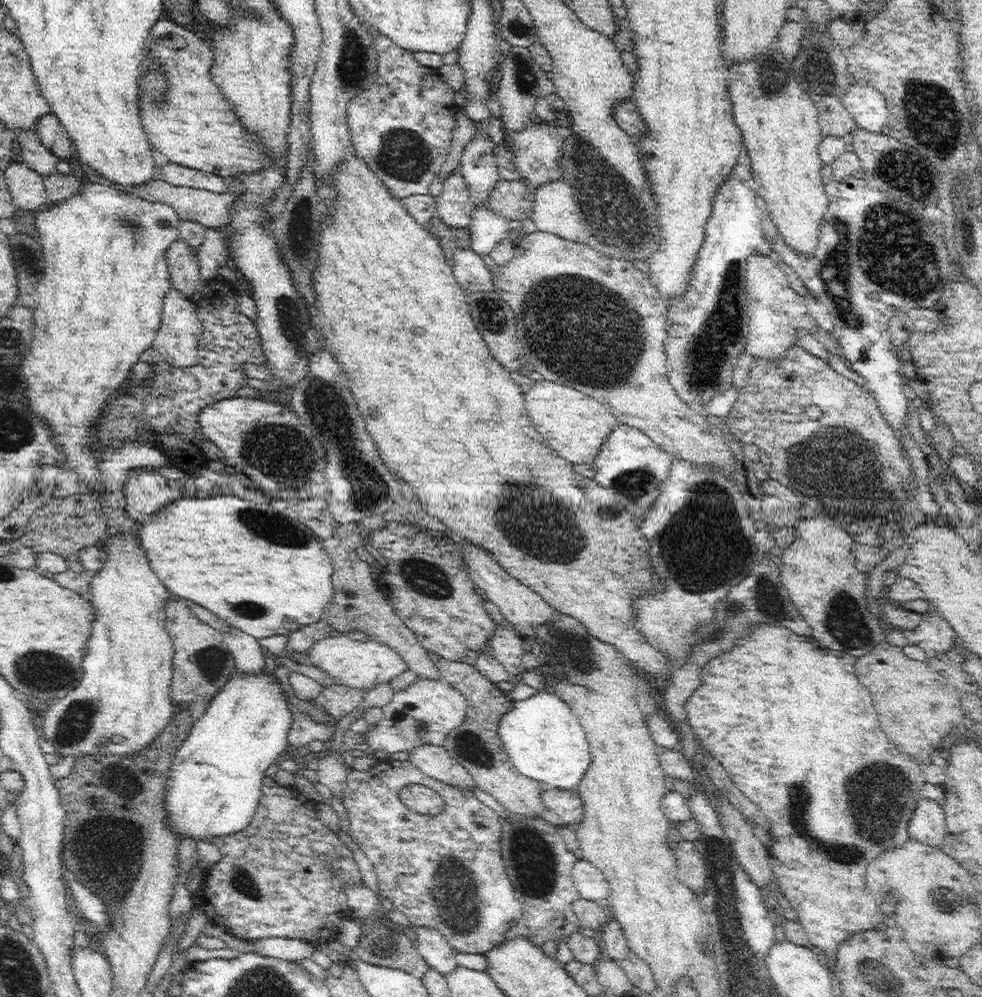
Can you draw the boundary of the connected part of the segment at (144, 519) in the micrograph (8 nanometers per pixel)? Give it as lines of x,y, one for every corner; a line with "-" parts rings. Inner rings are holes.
140,472
126,480
123,511
137,527
154,522
158,512
175,500
167,481
146,472

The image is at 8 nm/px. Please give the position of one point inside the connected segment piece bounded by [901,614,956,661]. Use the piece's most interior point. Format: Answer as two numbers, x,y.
932,634

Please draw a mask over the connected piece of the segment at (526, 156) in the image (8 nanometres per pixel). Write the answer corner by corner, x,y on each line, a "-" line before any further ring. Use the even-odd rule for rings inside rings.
544,122
514,134
512,154
520,178
530,180
536,186
558,176
557,158
561,153
561,140
569,133
569,127

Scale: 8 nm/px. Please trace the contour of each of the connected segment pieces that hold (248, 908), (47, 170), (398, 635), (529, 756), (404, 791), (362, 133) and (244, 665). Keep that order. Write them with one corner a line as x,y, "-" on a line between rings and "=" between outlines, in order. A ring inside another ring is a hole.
265,776
259,803
248,826
242,830
219,834
212,838
212,842
219,848
220,858
206,870
206,882
195,894
196,906
209,917
211,923
223,926
232,936
247,942
258,941
264,937
274,937
311,943
315,940
326,940
327,942
334,940
337,934
340,934
340,926
346,920
354,920
352,908
349,906
349,891
362,889
366,886
364,878
362,878
356,860
352,857
350,846
344,840
339,841
337,833
332,832
320,822
320,818
316,814
316,805
315,801
304,796
296,784
289,787
282,786
274,778
=
20,127
16,131
16,140
20,144
23,162
43,176
49,176
56,172
56,166
62,160
52,154
44,145
36,128
=
334,562
332,602
328,606
326,617
330,619
332,628
340,632
360,630
369,638
390,645
403,656
408,668
417,673
421,680
442,682
442,673
436,662
430,658
428,649
416,638
410,627
395,613
385,593
378,587
376,571
366,562
=
540,690
524,700
512,702
511,711
504,716
499,731
516,770
558,789
578,789
592,764
588,740
576,714
554,693
=
426,785
403,786
398,796
402,804
418,816
440,816
446,810
442,795
=
387,36
376,38
379,55
374,84
348,104
347,123
351,136
351,156
357,158
386,187
394,201
412,195
430,195
430,184
444,166
456,120
454,90
438,75
437,69
422,66
412,59
412,52
400,48
=
232,625
221,631
221,637
228,650
235,656
236,668
248,670
264,667
259,638

